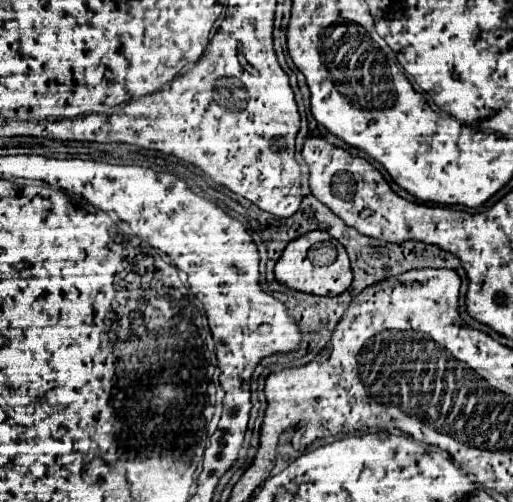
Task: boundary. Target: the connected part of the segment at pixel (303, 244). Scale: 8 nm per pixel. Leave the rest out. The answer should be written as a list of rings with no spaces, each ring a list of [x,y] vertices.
[[[314,229],[314,231],[308,231],[306,235],[300,235],[298,239],[292,239],[286,249],[282,251],[278,263],[276,263],[276,269],[274,269],[274,275],[276,275],[276,281],[290,287],[290,289],[296,289],[296,291],[302,291],[302,293],[314,293],[314,295],[340,295],[344,293],[350,283],[352,283],[352,271],[350,271],[350,261],[348,261],[348,255],[344,251],[344,247],[340,245],[338,247],[338,257],[332,265],[328,267],[318,267],[318,265],[312,265],[306,257],[308,249],[318,243],[318,241],[330,241],[332,237],[326,233],[326,231],[320,231],[320,229]]]

